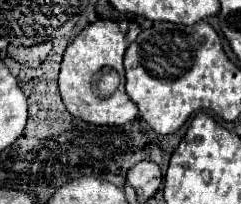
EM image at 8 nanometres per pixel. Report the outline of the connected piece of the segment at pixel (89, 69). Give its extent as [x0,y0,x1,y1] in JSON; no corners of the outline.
[59,21,141,125]

